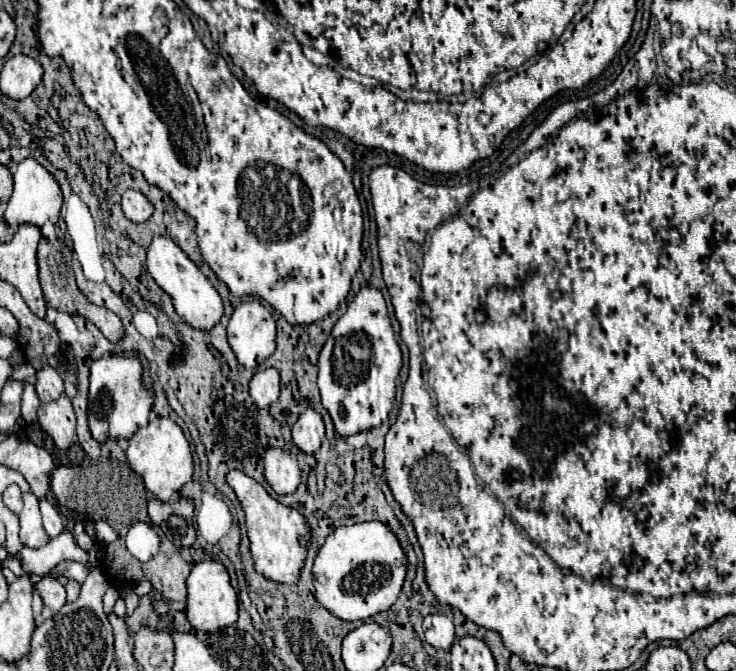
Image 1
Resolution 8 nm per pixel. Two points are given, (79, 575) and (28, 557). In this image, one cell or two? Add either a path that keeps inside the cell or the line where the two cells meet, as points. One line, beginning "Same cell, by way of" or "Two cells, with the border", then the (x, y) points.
Two cells, with the border (48, 574), (48, 572), (55, 565), (57, 565), (57, 563), (63, 561), (71, 560), (77, 561), (78, 563), (83, 563), (84, 565), (89, 565)

